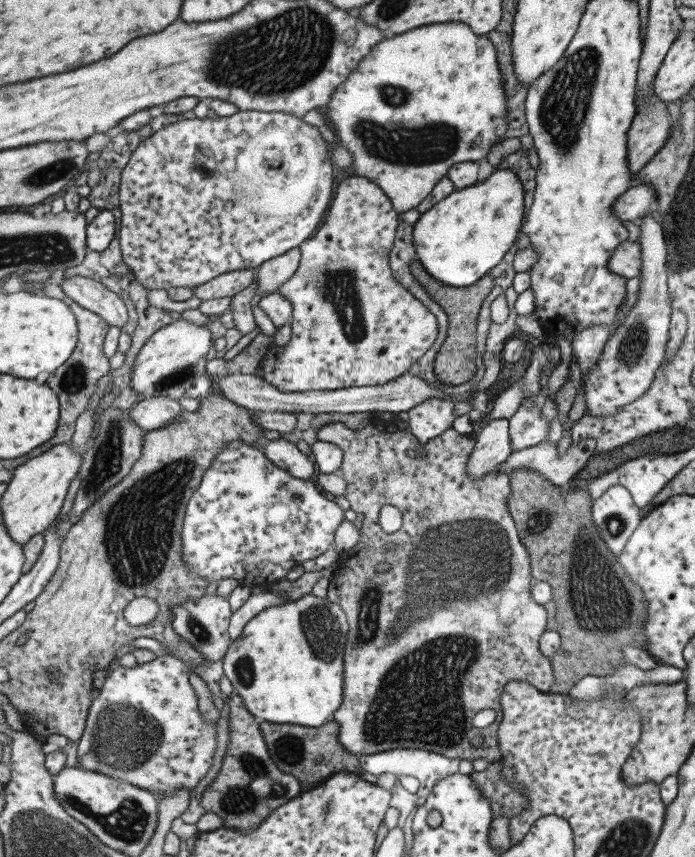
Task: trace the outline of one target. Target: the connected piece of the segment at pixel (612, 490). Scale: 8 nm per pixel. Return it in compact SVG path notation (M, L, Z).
M622 485L611 486L600 498L593 500L592 519L604 543L615 555L622 552L628 539L642 522L640 507L636 506L630 491Z

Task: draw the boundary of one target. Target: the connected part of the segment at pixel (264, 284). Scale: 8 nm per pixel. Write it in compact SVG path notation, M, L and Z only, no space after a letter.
M292 248L276 258L266 260L264 264L256 269L257 271L257 292L260 296L266 297L272 293L278 293L280 284L286 282L298 268L301 260L301 250Z

